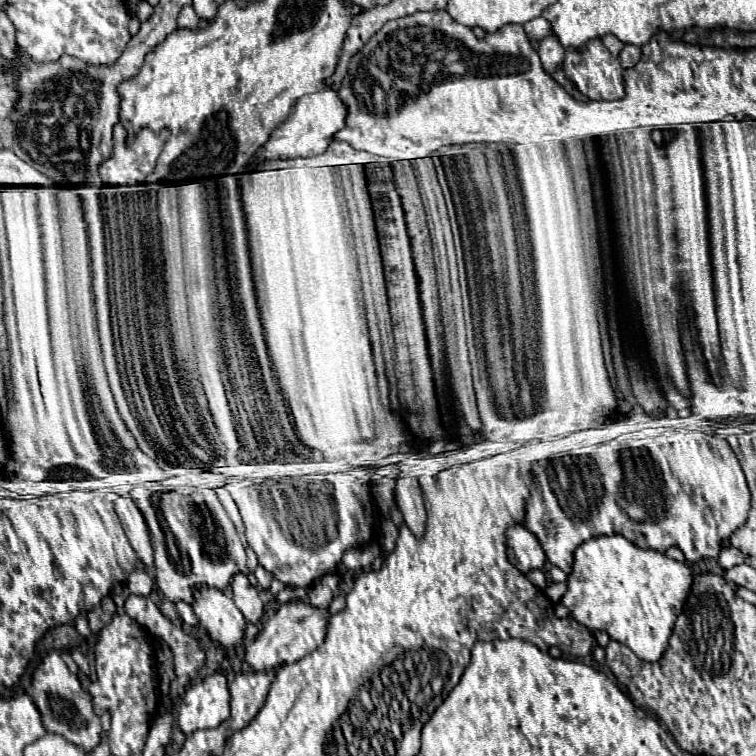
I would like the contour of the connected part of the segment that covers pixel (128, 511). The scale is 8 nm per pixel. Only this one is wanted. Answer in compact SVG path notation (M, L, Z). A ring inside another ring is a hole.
M131 496L117 498L115 512L123 524L123 530L129 538L133 550L141 558L141 562L145 566L153 566L153 550L151 550L151 542L149 542L149 530L143 520L143 514L139 512L139 508L131 500Z

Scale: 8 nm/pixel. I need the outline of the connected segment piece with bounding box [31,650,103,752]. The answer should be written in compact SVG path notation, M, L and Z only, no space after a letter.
M55 650L47 652L47 656L39 664L39 668L35 670L31 698L37 706L37 710L41 712L41 720L43 720L45 730L63 736L65 740L83 748L85 752L91 752L99 744L103 728L101 728L99 716L93 712L91 696L87 694L87 690L83 690L77 676L73 676L69 672L69 668L63 662L63 658L59 656L59 652L55 652Z

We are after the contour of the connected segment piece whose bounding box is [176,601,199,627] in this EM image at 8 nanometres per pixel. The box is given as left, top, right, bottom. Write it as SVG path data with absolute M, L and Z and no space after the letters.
M182 601L178 602L176 604L176 609L184 623L194 627L199 625L198 618L195 616L195 613L189 604Z

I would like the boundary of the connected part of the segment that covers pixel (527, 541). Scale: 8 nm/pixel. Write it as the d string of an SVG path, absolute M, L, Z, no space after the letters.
M517 524L507 530L507 552L509 560L527 574L533 568L545 566L545 552L533 532L525 528L525 524Z

